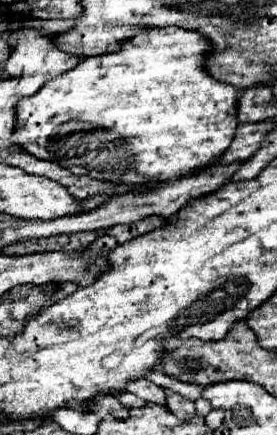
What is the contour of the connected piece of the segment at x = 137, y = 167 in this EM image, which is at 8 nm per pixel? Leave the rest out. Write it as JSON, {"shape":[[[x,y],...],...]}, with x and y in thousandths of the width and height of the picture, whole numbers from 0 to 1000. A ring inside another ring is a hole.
{"shape":[[[581,62],[581,67],[523,67],[509,76],[495,76],[487,85],[458,90],[437,99],[437,113],[430,117],[408,117],[408,122],[372,122],[372,126],[343,126],[343,131],[292,131],[285,145],[242,163],[242,168],[220,168],[191,182],[177,182],[126,218],[112,223],[83,223],[69,237],[61,237],[61,324],[76,324],[76,338],[83,347],[126,356],[134,366],[162,366],[162,370],[199,370],[213,375],[220,384],[242,384],[264,402],[321,402],[336,411],[365,411],[365,416],[444,416],[444,421],[588,421],[588,416],[610,416],[617,407],[661,407],[661,402],[682,402],[697,398],[697,389],[733,389],[740,379],[762,379],[783,370],[783,361],[827,338],[827,324],[841,324],[841,306],[848,306],[848,292],[863,287],[856,283],[856,205],[827,191],[798,191],[783,182],[769,182],[747,163],[740,163],[740,149],[733,149],[733,126],[762,113],[755,94],[740,85],[726,85],[718,76],[704,71],[675,71],[675,67],[653,67],[653,62]],[[415,260],[509,260],[509,287],[516,287],[516,301],[523,301],[523,283],[531,283],[531,297],[545,297],[545,338],[531,333],[502,333],[502,338],[480,338],[480,366],[430,366],[430,379],[422,379],[422,366],[415,366],[415,379],[300,379],[307,375],[307,356],[300,356],[300,333],[242,333],[242,315],[264,310],[249,306],[256,287],[292,287],[292,283],[321,283],[336,287],[343,297],[336,301],[386,301],[394,292],[415,292],[415,287],[451,287],[430,264]]]}

